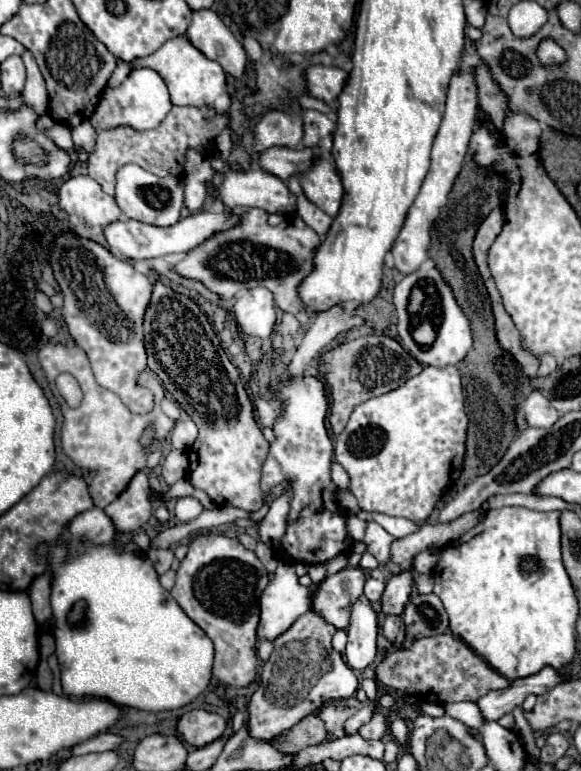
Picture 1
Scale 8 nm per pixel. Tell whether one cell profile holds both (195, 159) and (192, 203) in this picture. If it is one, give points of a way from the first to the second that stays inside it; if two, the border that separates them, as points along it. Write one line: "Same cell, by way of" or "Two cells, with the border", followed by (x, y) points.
Same cell, by way of (192, 181)

